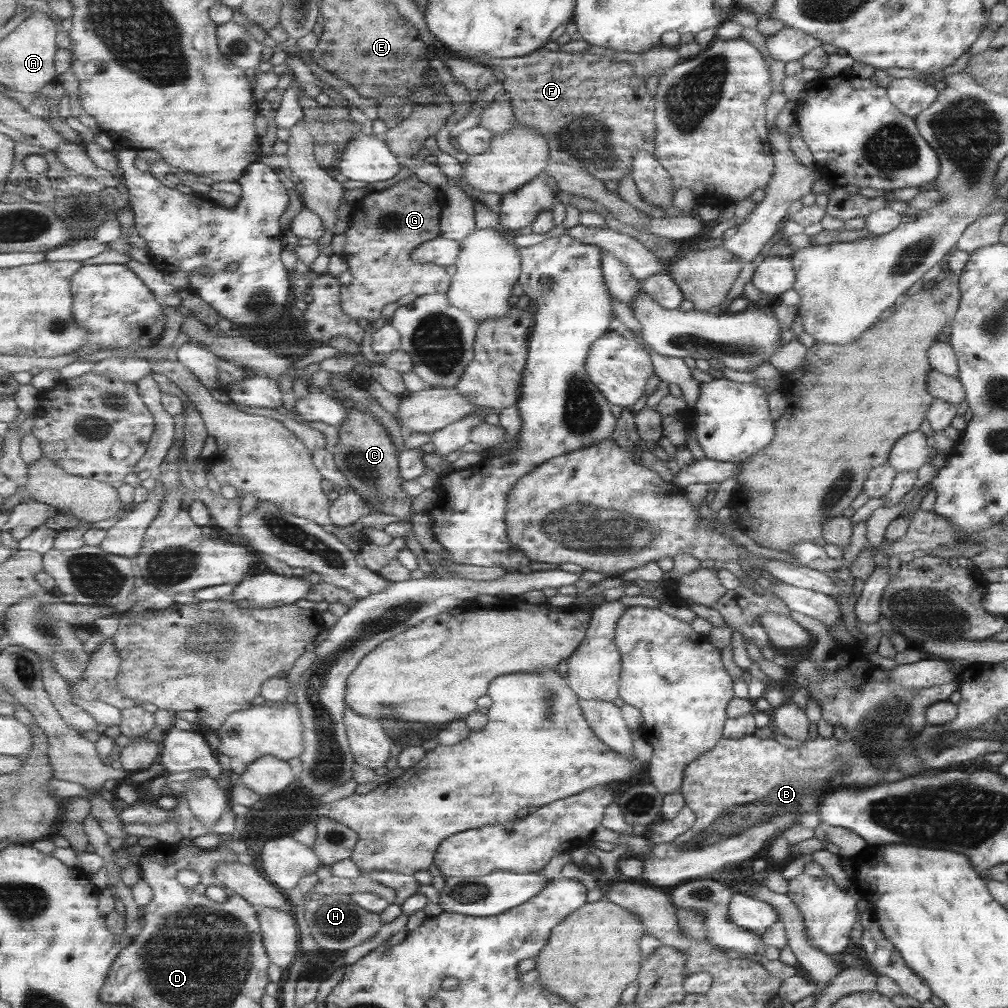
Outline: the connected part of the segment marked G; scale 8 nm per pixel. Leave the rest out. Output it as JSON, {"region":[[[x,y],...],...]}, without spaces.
{"region":[[[413,172],[386,190],[370,191],[358,204],[354,205],[350,226],[344,234],[346,240],[343,249],[352,281],[347,286],[342,287],[341,299],[342,307],[350,317],[357,320],[364,318],[373,322],[381,317],[385,304],[397,302],[399,298],[403,298],[411,292],[417,296],[437,292],[448,294],[452,285],[452,275],[445,270],[445,267],[437,263],[422,263],[412,258],[412,253],[418,246],[440,236],[440,220],[445,206],[443,193],[431,188],[429,184],[421,182],[419,176]]]}

